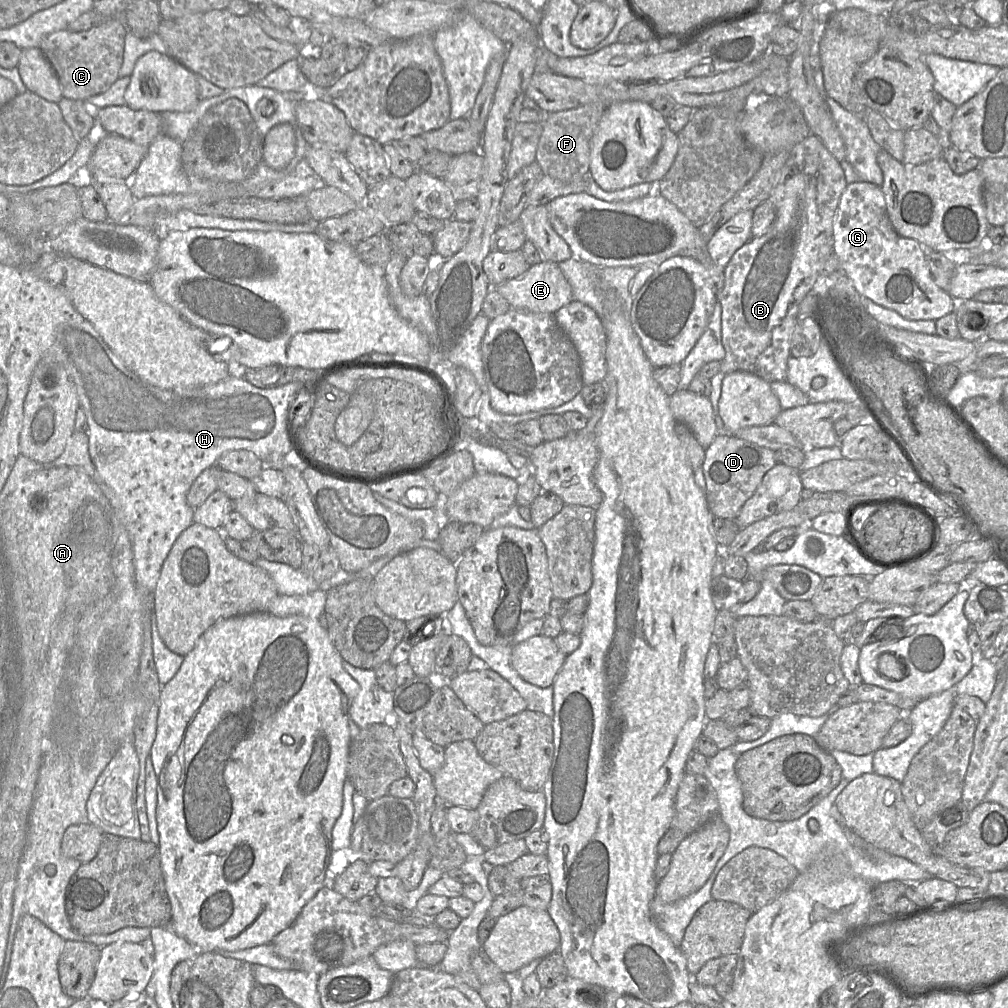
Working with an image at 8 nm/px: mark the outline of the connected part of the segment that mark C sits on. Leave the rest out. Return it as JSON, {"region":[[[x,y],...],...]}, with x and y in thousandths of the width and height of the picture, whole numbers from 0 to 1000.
{"region":[[[116,18],[86,31],[56,31],[42,40],[39,48],[54,67],[63,96],[84,100],[88,96],[105,91],[111,85],[119,76],[126,31],[125,24]]]}

